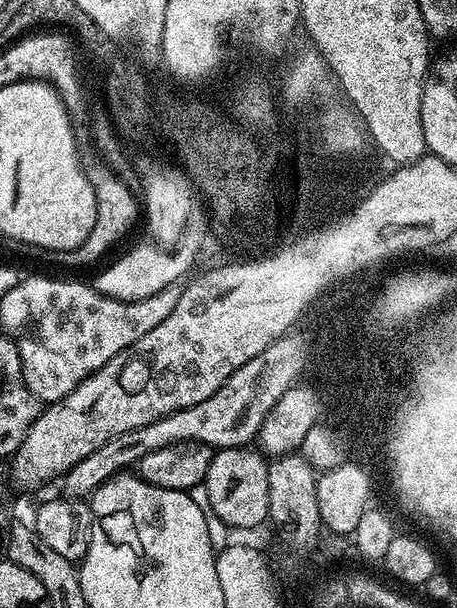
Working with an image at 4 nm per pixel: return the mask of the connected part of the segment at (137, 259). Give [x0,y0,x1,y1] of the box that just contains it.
[92,220,208,302]

